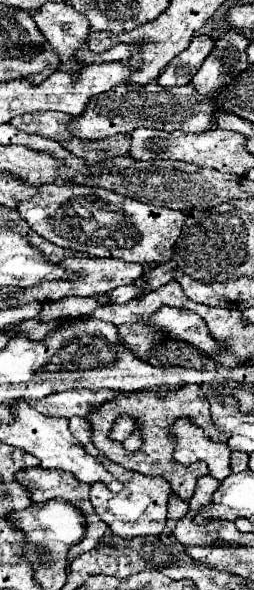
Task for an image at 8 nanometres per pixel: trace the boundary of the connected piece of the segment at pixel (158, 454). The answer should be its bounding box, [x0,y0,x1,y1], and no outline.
[88,385,230,501]

